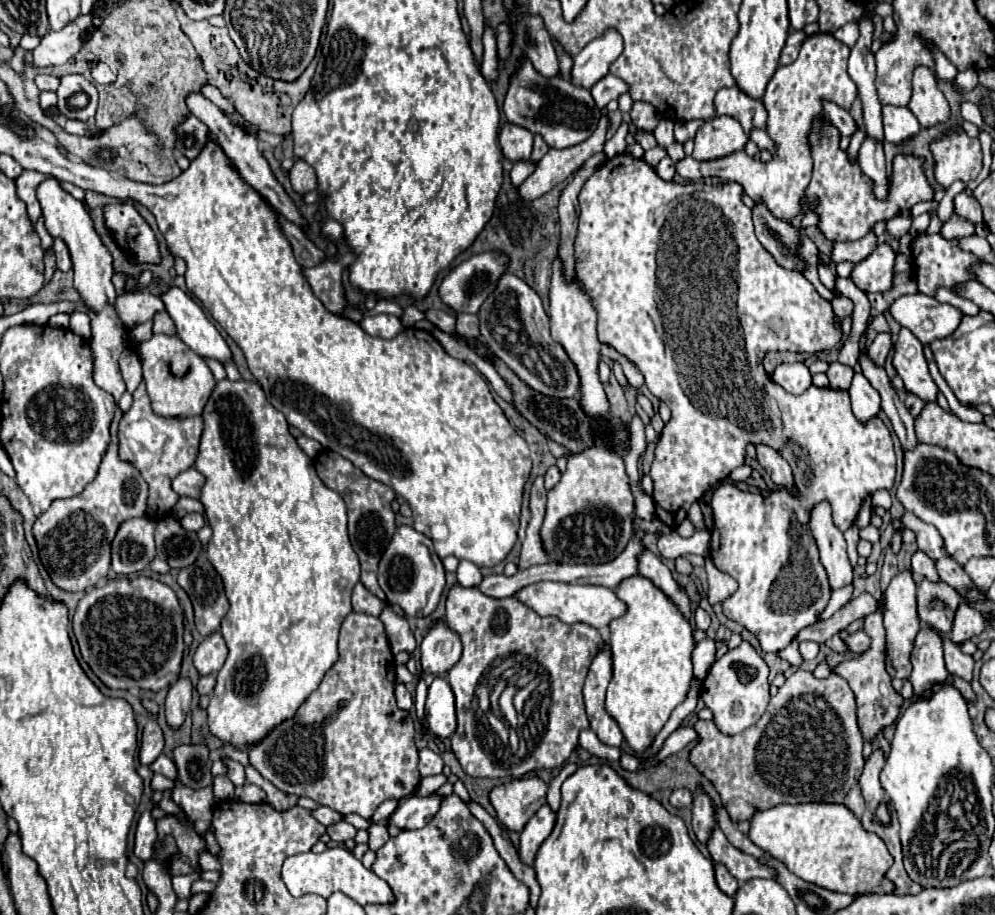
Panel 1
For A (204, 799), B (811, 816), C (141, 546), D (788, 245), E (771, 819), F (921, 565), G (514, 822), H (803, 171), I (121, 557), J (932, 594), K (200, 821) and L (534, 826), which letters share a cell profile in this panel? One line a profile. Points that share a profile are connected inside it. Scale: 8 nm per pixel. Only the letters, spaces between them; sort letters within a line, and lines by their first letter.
A K
B E
C I
D
F
G
H
J
L

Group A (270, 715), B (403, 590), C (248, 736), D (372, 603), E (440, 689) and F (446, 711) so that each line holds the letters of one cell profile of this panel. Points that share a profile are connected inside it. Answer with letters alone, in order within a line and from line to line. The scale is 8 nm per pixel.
A C
B
D
E F

